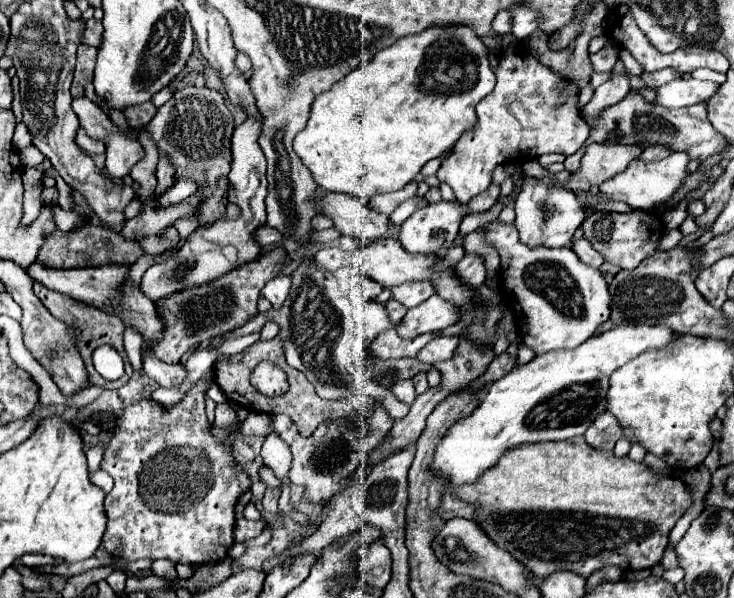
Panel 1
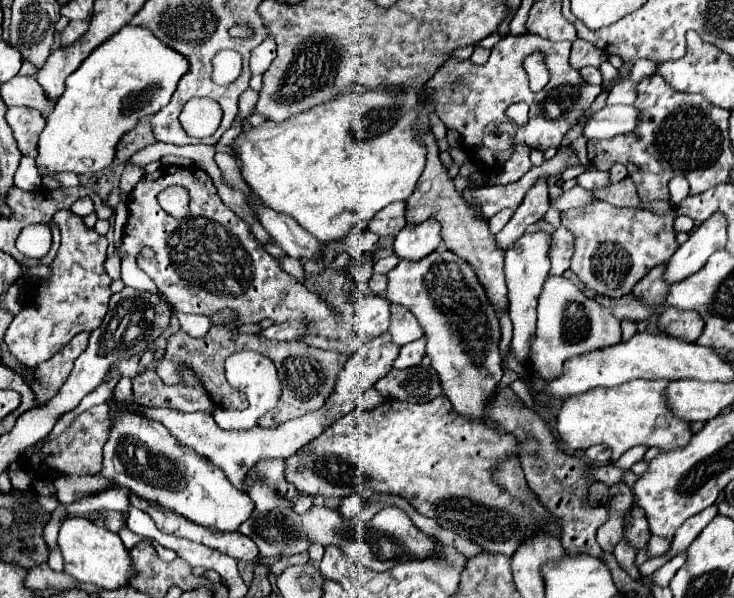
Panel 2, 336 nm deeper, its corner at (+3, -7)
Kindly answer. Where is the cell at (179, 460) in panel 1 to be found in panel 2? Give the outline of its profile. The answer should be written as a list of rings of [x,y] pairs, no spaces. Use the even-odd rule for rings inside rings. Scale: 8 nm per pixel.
[[[101,509],[99,511],[99,521],[103,523],[103,527],[107,527],[113,533],[119,533],[123,527],[127,527],[127,521],[123,519],[121,511],[109,511],[109,509]]]

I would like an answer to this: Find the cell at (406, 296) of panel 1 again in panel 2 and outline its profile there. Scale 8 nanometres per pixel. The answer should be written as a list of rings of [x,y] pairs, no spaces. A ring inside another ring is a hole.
[[[369,295],[355,301],[355,331],[365,337],[377,337],[389,329],[391,303],[385,297]]]

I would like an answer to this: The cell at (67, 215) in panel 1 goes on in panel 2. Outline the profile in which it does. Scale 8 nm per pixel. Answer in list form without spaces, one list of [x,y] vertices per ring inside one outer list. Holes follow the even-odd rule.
[[[61,209],[53,215],[53,221],[59,225],[61,229],[61,247],[51,263],[53,275],[48,278],[44,277],[44,281],[37,285],[34,295],[29,293],[27,299],[32,302],[31,307],[23,307],[21,313],[17,313],[5,333],[5,343],[9,347],[9,351],[27,367],[37,367],[39,363],[51,359],[55,353],[59,353],[77,333],[81,331],[93,331],[101,325],[105,311],[107,311],[107,303],[111,299],[111,277],[105,273],[103,269],[103,261],[107,257],[107,237],[99,235],[95,229],[89,229],[83,221],[83,217],[71,213],[69,209]]]

